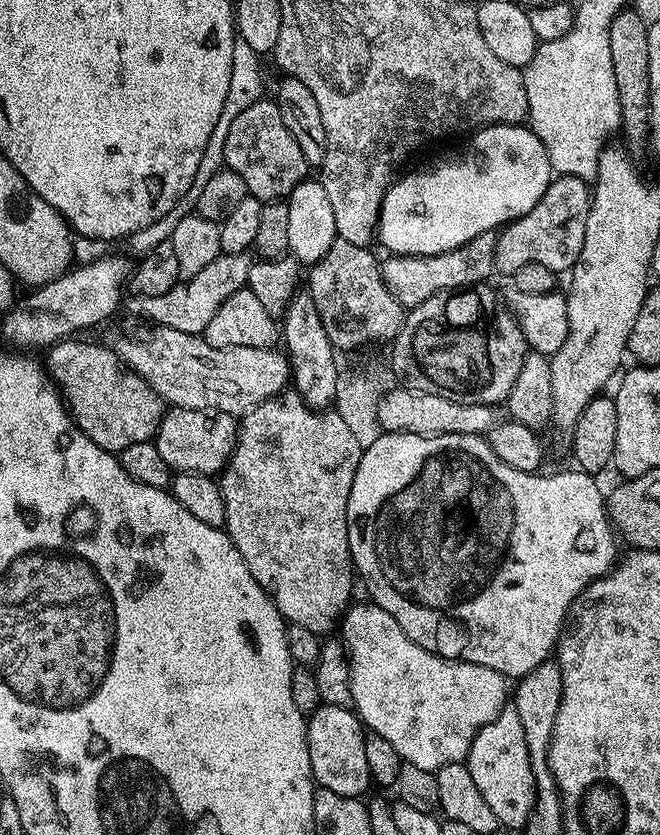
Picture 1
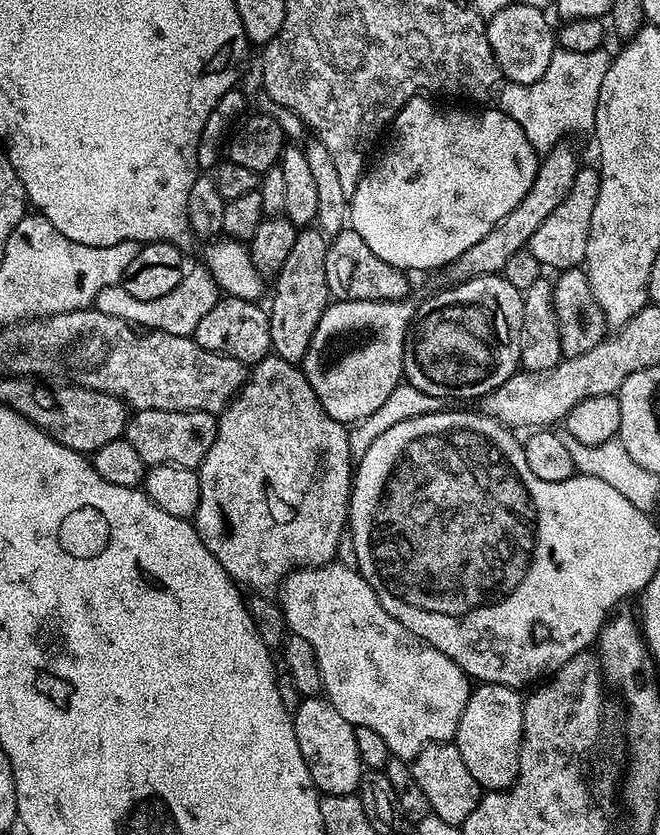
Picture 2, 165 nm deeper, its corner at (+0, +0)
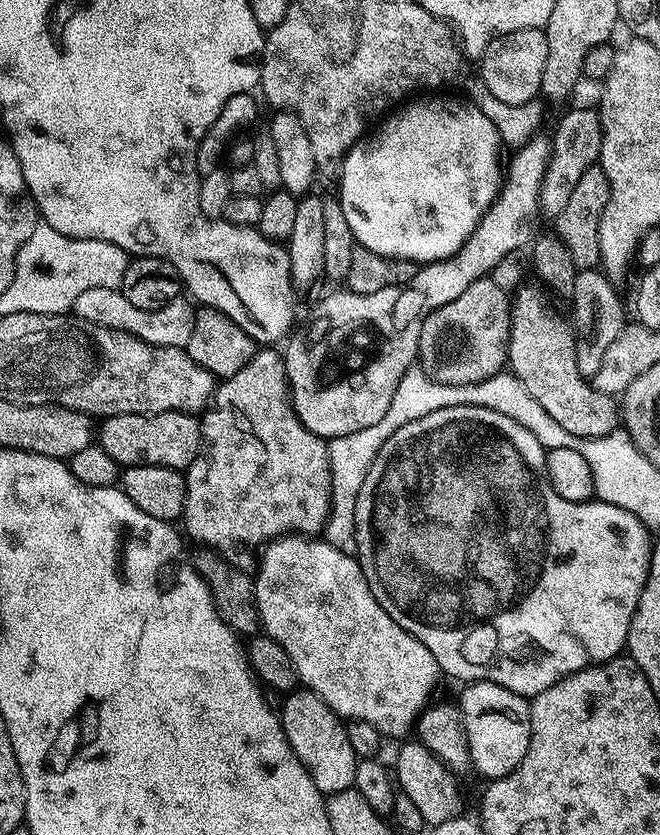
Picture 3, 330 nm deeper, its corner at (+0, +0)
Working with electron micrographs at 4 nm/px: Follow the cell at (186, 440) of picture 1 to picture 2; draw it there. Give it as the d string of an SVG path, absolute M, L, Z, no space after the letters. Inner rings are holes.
M142 408L129 419L126 438L130 446L138 450L145 465L177 464L199 469L210 446L214 446L216 441L217 419L217 413L214 412L175 412Z

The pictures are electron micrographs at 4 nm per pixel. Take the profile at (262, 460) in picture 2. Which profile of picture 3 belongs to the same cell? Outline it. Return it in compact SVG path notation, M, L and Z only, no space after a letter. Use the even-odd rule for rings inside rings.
M261 347L238 370L238 374L221 379L217 383L212 399L203 413L200 420L200 453L194 458L194 462L186 469L186 479L184 489L186 498L184 499L184 514L182 525L193 536L194 539L200 540L201 545L207 546L221 554L228 554L232 544L257 544L263 545L265 542L275 539L277 536L285 534L316 534L324 527L328 520L328 508L332 505L332 483L328 481L328 446L325 437L316 436L296 416L292 409L292 402L288 390L288 375L284 369L283 355L275 347Z

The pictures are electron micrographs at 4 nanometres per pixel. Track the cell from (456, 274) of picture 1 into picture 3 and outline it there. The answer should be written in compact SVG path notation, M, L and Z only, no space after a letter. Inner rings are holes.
M595 107L572 108L556 124L556 133L551 133L552 154L544 175L544 185L540 191L540 206L543 215L555 218L566 210L571 196L582 179L582 174L599 161L602 150L602 122Z

